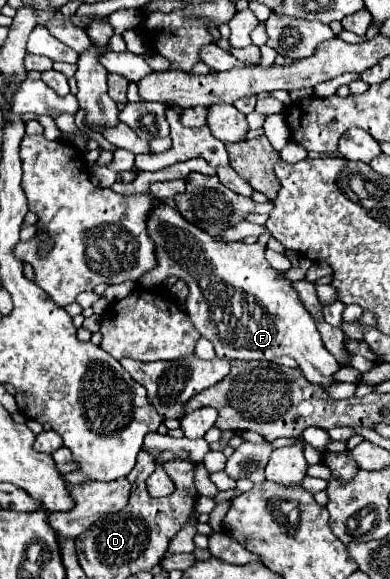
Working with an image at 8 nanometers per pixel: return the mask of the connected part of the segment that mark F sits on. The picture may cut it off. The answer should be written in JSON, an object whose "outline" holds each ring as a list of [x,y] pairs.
{"outline":[[[155,201],[149,217],[147,217],[147,233],[155,243],[155,255],[157,265],[147,271],[137,283],[141,287],[157,287],[163,279],[175,275],[183,279],[189,285],[189,297],[187,297],[187,315],[191,317],[191,323],[197,327],[197,331],[209,339],[215,347],[215,355],[221,359],[245,359],[245,361],[273,361],[275,357],[289,355],[299,363],[301,373],[313,381],[327,387],[333,383],[333,373],[339,369],[337,359],[325,349],[321,343],[319,331],[313,323],[313,317],[301,307],[301,301],[297,299],[297,293],[289,287],[287,279],[277,277],[277,271],[269,267],[265,261],[265,247],[259,243],[245,245],[245,243],[225,243],[215,241],[205,231],[197,229],[195,225],[187,223],[179,211],[165,201]]]}

